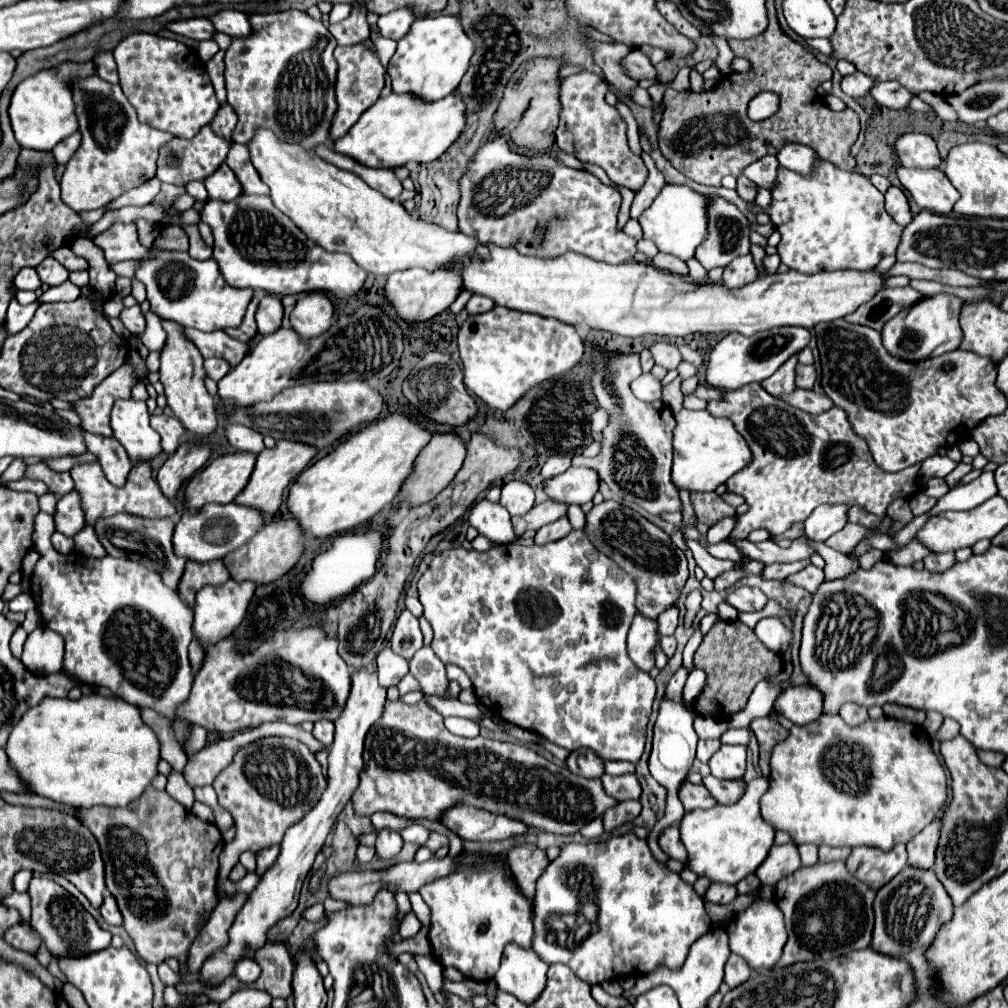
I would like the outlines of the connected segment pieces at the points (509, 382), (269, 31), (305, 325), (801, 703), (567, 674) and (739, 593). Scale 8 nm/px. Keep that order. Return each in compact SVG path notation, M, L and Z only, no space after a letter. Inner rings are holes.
M495 306L489 312L469 316L459 328L459 356L465 372L465 386L489 408L507 412L537 384L573 370L585 350L575 326L557 318Z
M287 10L281 14L253 14L249 20L255 28L255 34L247 38L233 38L233 44L225 52L227 102L233 104L239 116L239 122L231 134L233 142L249 144L259 128L269 128L279 140L299 144L305 150L315 150L319 144L329 144L329 130L337 110L337 62L333 58L337 42L333 34L323 26L323 22L317 22L299 10Z
M321 292L307 294L299 298L289 320L291 320L291 330L295 330L301 340L317 338L331 328L333 304Z
M813 684L791 686L779 694L773 706L781 716L789 718L793 724L815 722L823 712L823 692Z
M573 530L561 540L543 544L543 546L521 546L515 542L493 546L487 552L477 550L465 550L461 548L449 548L433 556L429 568L417 582L419 600L423 604L423 616L429 620L433 628L433 642L435 654L441 656L445 664L455 664L465 670L465 674L471 678L475 686L475 694L483 706L487 706L491 712L497 712L501 720L515 724L519 728L539 732L549 742L563 746L567 750L579 750L579 748L591 748L595 754L599 754L603 760L627 760L637 764L643 746L645 746L645 728L651 716L651 704L655 698L655 680L635 668L633 660L627 652L627 632L631 626L631 620L637 612L635 608L635 584L627 572L623 572L611 558L597 552L597 548L587 540L587 534L583 530Z
M741 586L733 590L725 600L739 612L755 612L767 604L767 596L759 588L751 588L751 586Z

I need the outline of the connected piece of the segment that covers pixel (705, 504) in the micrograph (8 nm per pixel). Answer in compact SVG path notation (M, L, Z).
M703 492L703 494L691 494L691 502L695 506L697 520L705 526L715 526L721 518L735 516L735 508L729 506L717 492Z

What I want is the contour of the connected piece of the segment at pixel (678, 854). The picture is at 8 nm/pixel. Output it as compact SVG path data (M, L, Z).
M667 826L659 834L659 848L669 856L679 862L685 860L687 852L683 852L683 844L679 844L679 828L677 826Z

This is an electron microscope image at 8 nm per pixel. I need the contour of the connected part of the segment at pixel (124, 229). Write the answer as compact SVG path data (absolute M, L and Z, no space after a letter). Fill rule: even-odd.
M113 224L109 230L97 234L93 242L103 250L109 264L125 258L145 258L149 254L149 250L137 240L135 224Z

